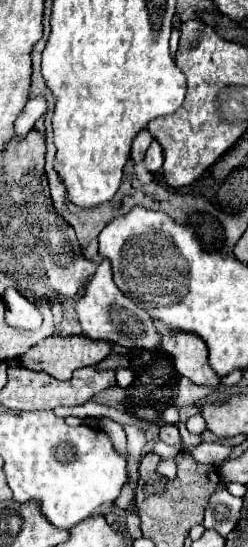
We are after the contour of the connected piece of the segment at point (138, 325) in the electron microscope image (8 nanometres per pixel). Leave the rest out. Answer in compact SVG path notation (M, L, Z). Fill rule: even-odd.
M102 260L98 264L96 274L90 280L86 292L76 300L76 314L84 334L92 340L106 340L124 348L146 348L146 350L162 352L164 356L168 356L160 346L162 334L154 326L148 312L144 312L138 304L134 304L128 296L124 296L120 288L114 284L112 268L108 266L108 260Z

